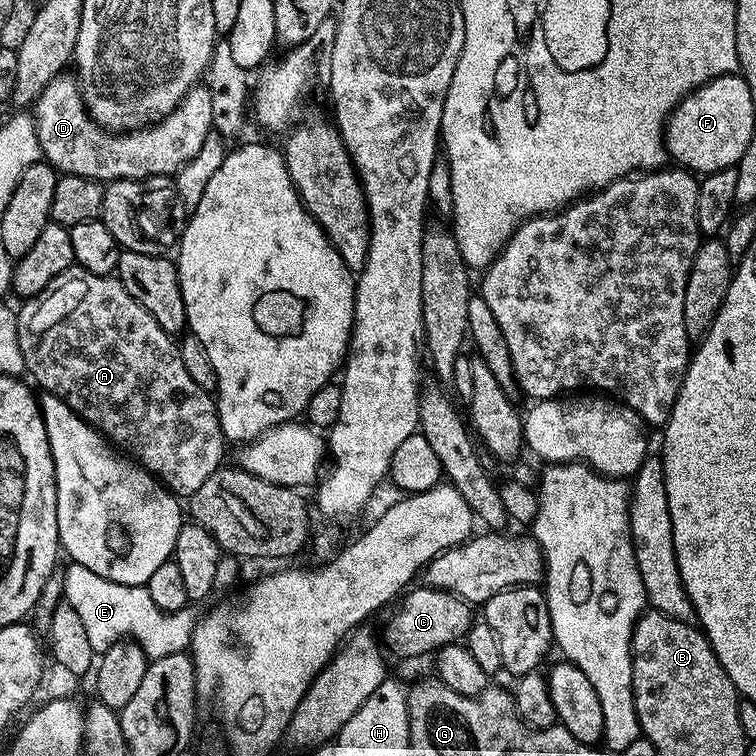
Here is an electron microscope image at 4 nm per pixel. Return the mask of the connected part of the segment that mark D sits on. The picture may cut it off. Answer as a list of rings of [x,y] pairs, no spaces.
[[[72,74],[55,76],[34,105],[36,133],[43,159],[57,173],[101,182],[172,176],[179,168],[189,167],[213,129],[212,113],[211,90],[207,86],[197,86],[189,90],[182,103],[163,120],[131,131],[109,132],[88,115],[77,77]]]

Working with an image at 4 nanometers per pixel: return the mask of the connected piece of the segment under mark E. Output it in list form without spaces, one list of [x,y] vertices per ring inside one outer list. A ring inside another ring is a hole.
[[[69,563],[67,567],[62,572],[63,599],[74,606],[74,610],[78,610],[78,615],[82,617],[82,627],[90,637],[90,646],[96,653],[103,654],[119,640],[129,638],[140,644],[149,661],[185,651],[189,647],[198,619],[191,607],[169,614],[154,606],[154,598],[150,598],[143,584],[126,586],[122,582],[110,582],[110,578],[102,578],[102,574],[94,574],[94,570],[81,564]]]

